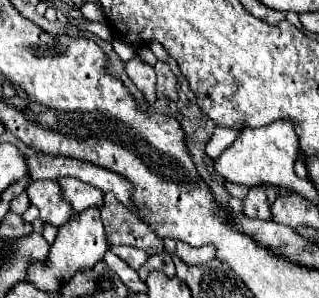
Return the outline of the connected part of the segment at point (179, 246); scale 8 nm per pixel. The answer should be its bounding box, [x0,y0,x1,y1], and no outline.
[164,239,214,267]

